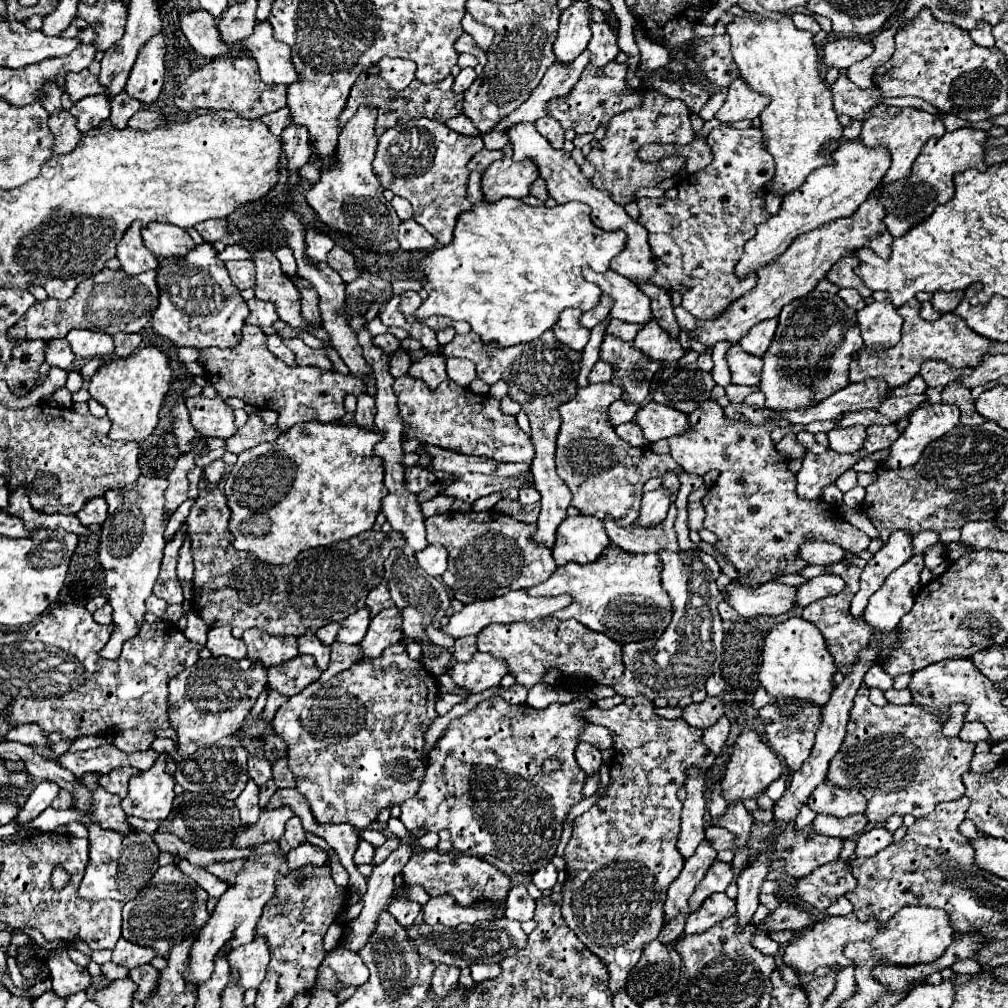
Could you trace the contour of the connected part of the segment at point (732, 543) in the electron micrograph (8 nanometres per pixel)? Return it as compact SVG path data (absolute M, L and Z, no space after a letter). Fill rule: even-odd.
M708 399L692 411L692 415L688 415L688 423L688 433L668 439L670 455L684 471L690 473L704 475L710 469L720 471L716 485L710 487L702 499L706 509L704 527L718 535L720 541L714 547L738 569L740 583L756 587L776 575L798 573L806 567L806 563L798 557L798 547L810 539L838 543L850 553L858 553L868 547L870 537L846 523L842 517L836 517L828 503L820 499L798 499L796 477L786 465L788 459L776 451L770 439L770 431L774 427L788 427L784 419L776 419L776 423L766 425L732 421L724 415L724 409L716 401ZM824 527L832 527L832 531L828 529L826 533Z

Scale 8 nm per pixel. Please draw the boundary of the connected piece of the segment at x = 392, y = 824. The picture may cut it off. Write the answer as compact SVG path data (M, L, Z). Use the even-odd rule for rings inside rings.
M390 817L390 821L388 821L388 827L390 827L390 833L392 835L396 835L398 839L412 839L412 833L402 825L402 821L400 819L394 819L394 817Z

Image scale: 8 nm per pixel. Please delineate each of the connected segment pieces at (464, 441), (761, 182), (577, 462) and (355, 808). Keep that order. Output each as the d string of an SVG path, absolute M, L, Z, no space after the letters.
M410 375L398 377L394 381L394 391L404 427L408 429L406 441L430 441L432 445L444 445L458 453L480 455L498 463L532 465L534 445L530 437L518 427L514 415L502 413L498 399L492 395L476 395L468 387L462 387L450 379L432 391L422 379L414 379Z
M720 123L710 131L706 141L712 147L714 161L702 171L680 179L676 199L644 197L636 201L640 209L638 223L648 229L648 243L656 255L658 271L652 277L652 283L666 291L682 291L682 305L696 319L720 317L736 299L756 285L756 275L736 279L734 265L744 251L744 243L756 235L758 223L764 223L770 217L764 211L764 193L766 183L774 177L774 157L768 153L760 129L734 129Z
M594 383L580 387L576 397L560 407L562 427L556 441L556 465L558 475L564 483L568 483L572 491L572 505L582 515L594 515L598 519L606 519L608 511L602 511L600 497L600 481L602 481L602 445L628 445L620 437L616 437L614 429L608 423L606 409L610 403L620 399L622 389L612 383Z
M396 643L388 649L382 651L380 657L376 659L364 659L364 663L354 663L350 669L334 675L330 681L326 683L312 683L308 685L302 693L290 697L278 711L276 711L276 717L272 721L272 727L276 731L276 735L280 735L286 743L288 743L288 767L290 771L294 773L296 777L296 789L308 799L310 807L312 807L312 813L314 817L320 821L320 823L348 823L356 829L364 829L368 827L376 815L384 809L384 807L390 807L390 805L402 805L404 801L412 799L422 781L424 781L424 775L426 775L426 763L424 763L424 735L430 727L430 723L438 717L434 705L436 705L436 699L438 699L438 683L436 679L424 669L424 665L420 661L412 661L406 653L406 647L402 643Z

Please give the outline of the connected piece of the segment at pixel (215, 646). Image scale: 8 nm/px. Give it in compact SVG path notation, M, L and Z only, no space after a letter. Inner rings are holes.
M228 625L222 627L212 627L208 631L208 641L206 647L214 657L228 657L228 659L244 659L246 657L246 647L242 639L232 637L232 631Z

